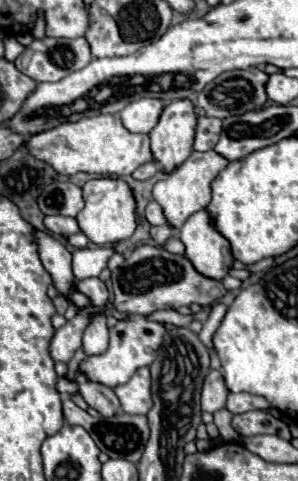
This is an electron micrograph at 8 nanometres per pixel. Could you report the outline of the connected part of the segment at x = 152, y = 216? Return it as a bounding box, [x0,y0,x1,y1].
[144,200,166,224]

